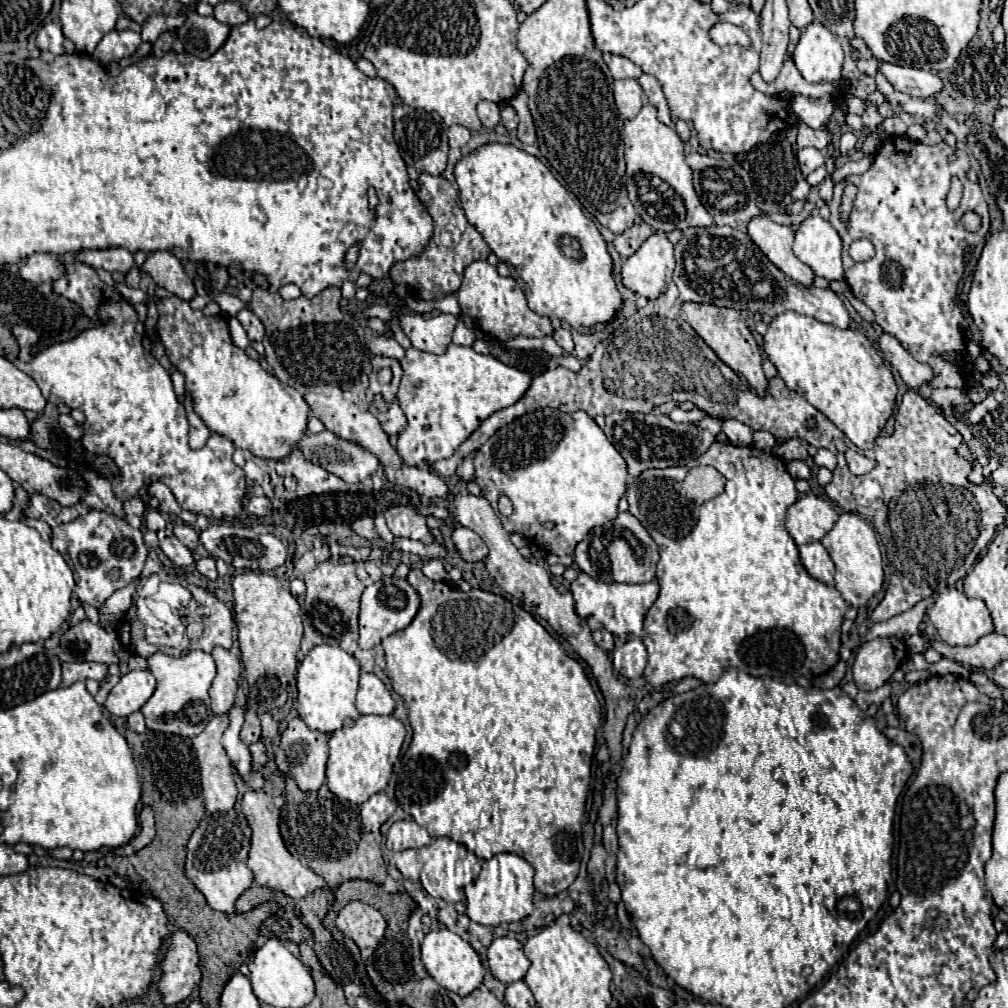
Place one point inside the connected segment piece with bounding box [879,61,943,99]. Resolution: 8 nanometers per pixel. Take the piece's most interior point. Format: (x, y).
(915, 82)

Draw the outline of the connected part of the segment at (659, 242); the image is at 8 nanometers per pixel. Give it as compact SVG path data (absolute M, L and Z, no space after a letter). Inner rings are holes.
M653 233L623 265L623 285L637 295L657 299L671 283L675 269L673 243L665 233Z

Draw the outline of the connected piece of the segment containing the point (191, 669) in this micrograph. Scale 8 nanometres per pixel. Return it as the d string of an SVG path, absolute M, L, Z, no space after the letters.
M191 651L183 657L155 653L147 659L149 671L157 679L157 689L141 707L145 723L153 731L173 733L181 737L199 735L209 723L209 687L215 677L215 661L205 651Z

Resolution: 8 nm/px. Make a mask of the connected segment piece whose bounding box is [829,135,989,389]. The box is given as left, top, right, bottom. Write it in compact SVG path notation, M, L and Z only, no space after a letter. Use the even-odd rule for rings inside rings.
M891 135L877 147L877 155L867 173L841 179L829 203L829 221L843 239L845 281L853 295L875 313L875 321L881 329L897 337L917 361L933 369L933 379L927 385L935 389L967 389L967 371L963 367L963 359L967 357L965 317L955 299L957 285L965 271L965 247L975 249L985 241L989 231L989 211L981 187L967 179L969 157L967 153L957 153L957 159L949 163L947 157L951 153L953 149L943 141L937 145L923 145L921 141L905 139L905 135ZM951 175L957 175L965 185L961 205L955 211L949 211L945 203ZM847 183L855 183L859 193L849 221L843 223L839 217L839 203ZM965 211L981 215L983 225L977 233L963 229L959 219ZM863 237L875 245L875 257L865 263L855 263L849 257L849 245ZM949 351L953 351L955 357L945 363L941 355Z

